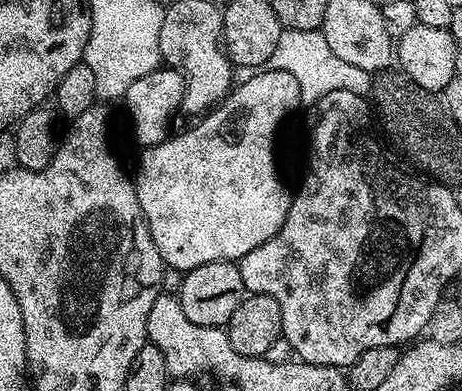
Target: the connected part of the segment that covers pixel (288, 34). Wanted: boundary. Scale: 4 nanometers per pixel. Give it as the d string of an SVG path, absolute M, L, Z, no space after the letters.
M285 29L279 39L279 47L275 47L275 55L271 55L268 68L275 71L287 71L295 75L295 83L301 88L301 100L309 107L316 106L323 95L331 95L331 91L355 91L362 95L368 94L374 88L374 78L363 67L351 67L327 47L327 39L315 29L299 31Z

